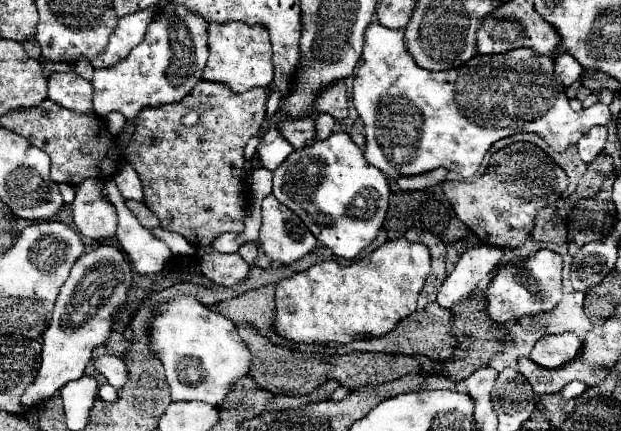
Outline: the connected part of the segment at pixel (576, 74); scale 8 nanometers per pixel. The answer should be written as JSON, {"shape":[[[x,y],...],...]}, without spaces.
{"shape":[[[559,55],[555,59],[555,75],[563,81],[565,87],[569,87],[571,83],[575,83],[581,77],[581,73],[583,73],[583,69],[581,69],[581,65],[573,57]]]}

